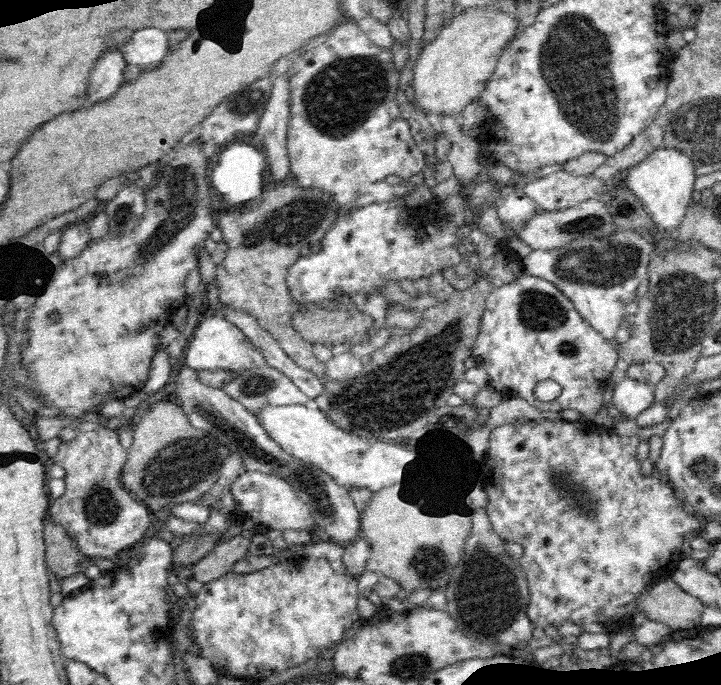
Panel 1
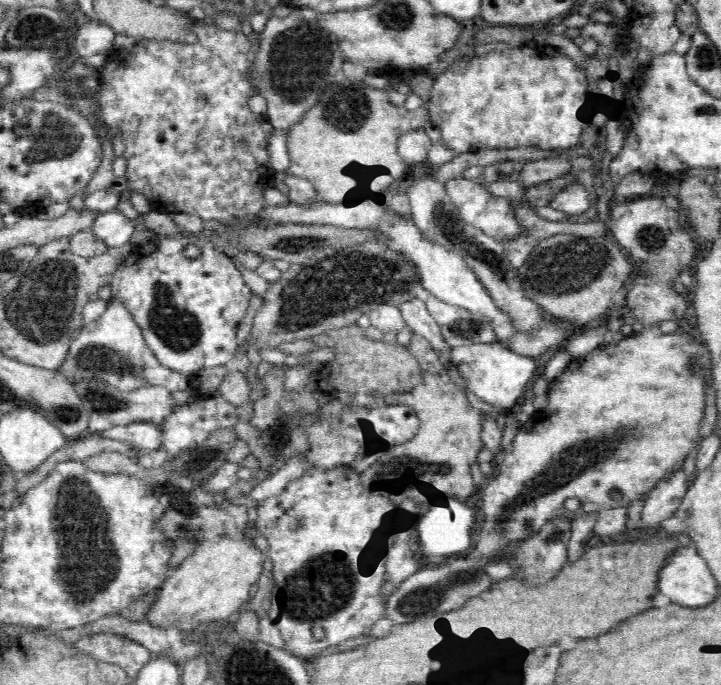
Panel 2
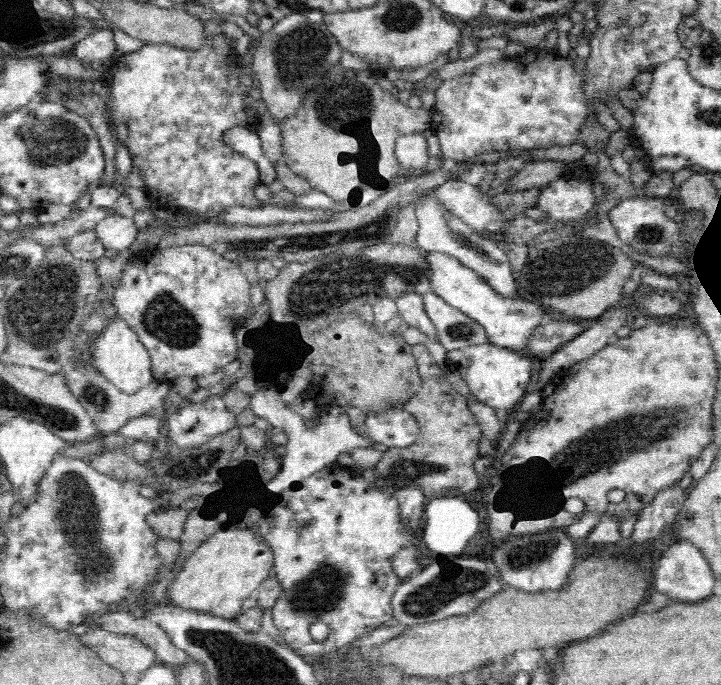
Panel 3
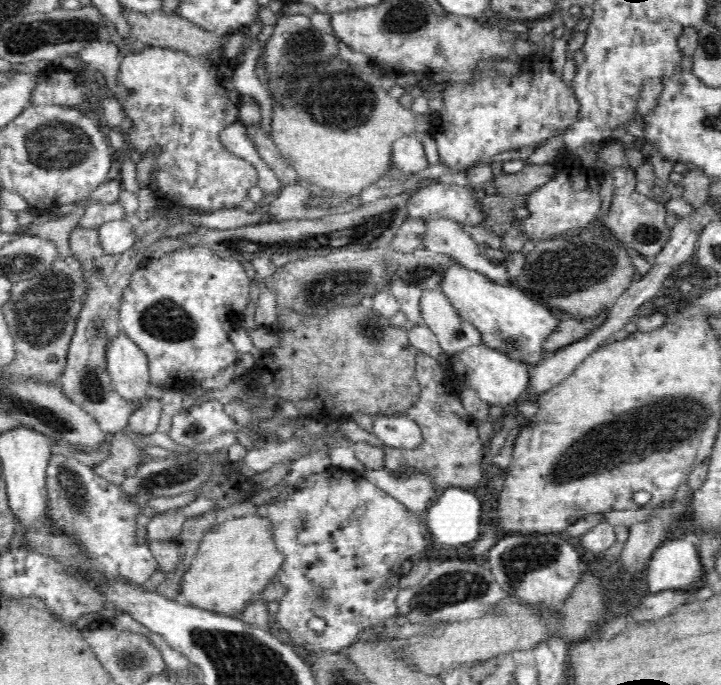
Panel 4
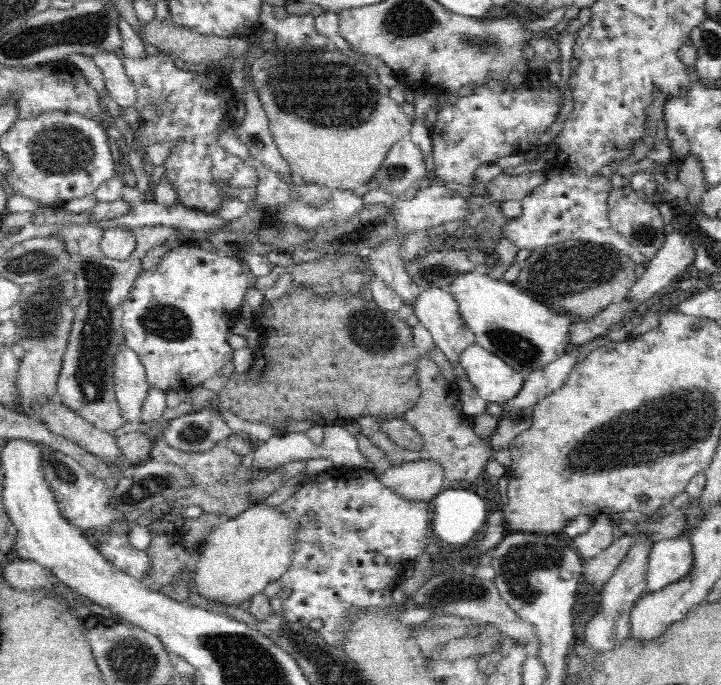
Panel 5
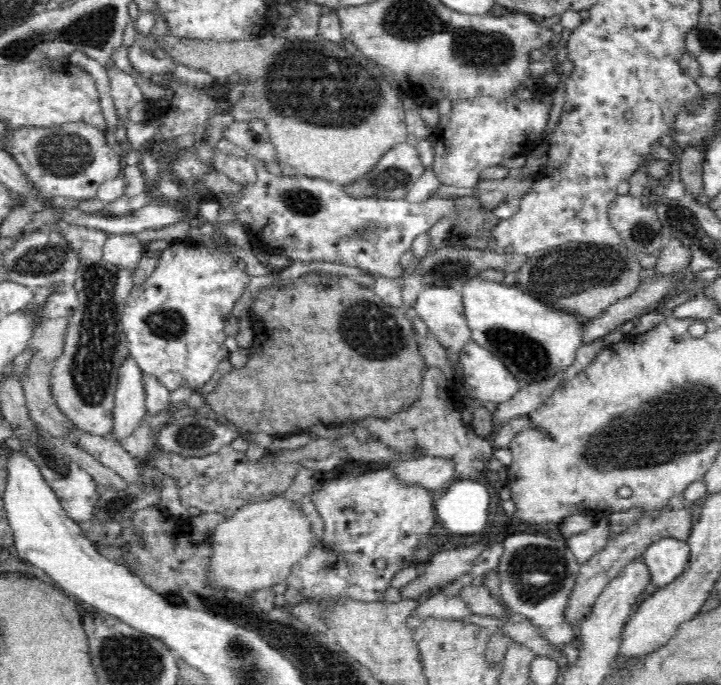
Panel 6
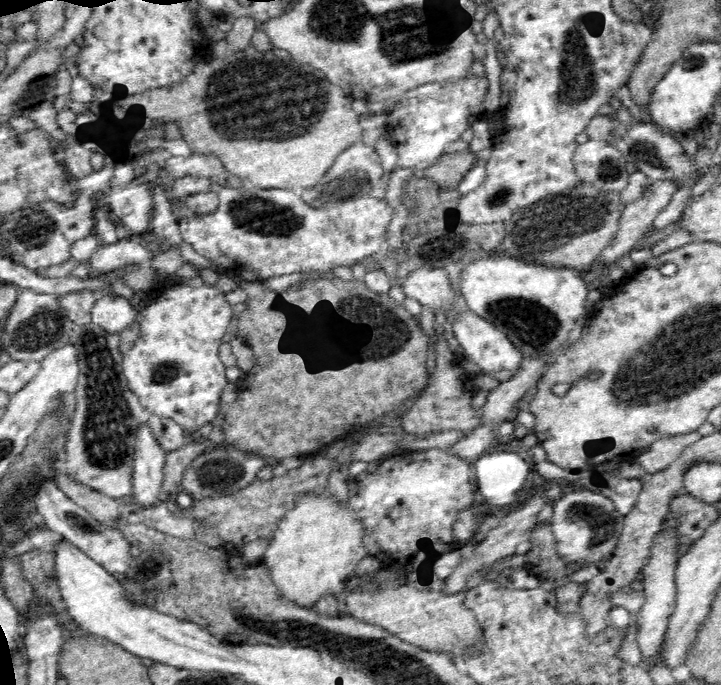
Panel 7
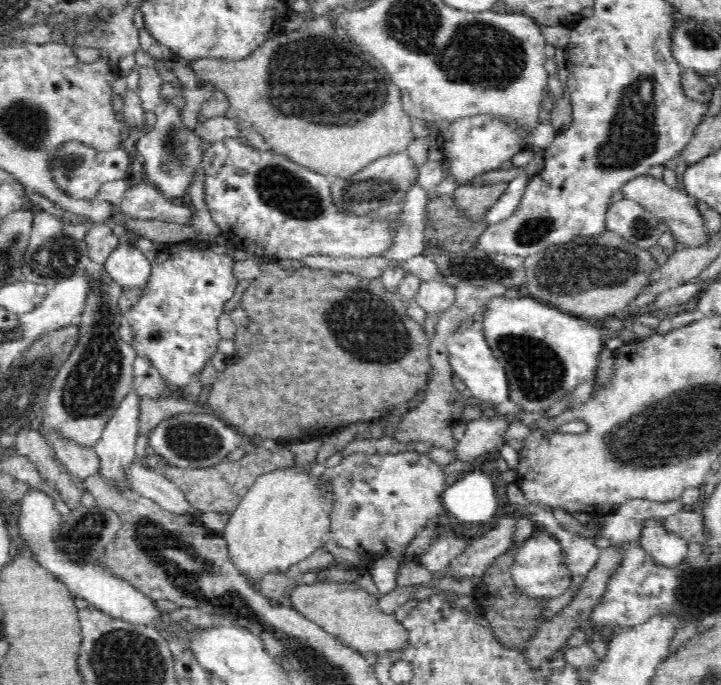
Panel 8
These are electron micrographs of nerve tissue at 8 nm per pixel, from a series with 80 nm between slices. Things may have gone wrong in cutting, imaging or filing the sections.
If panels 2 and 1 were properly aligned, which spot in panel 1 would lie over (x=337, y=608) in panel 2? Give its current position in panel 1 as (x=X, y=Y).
(x=320, y=79)

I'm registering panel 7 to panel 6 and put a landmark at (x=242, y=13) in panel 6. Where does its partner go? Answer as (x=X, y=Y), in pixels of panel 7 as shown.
(x=171, y=48)

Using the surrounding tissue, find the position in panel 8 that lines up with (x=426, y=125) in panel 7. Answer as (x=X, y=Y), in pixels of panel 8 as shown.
(x=473, y=145)

